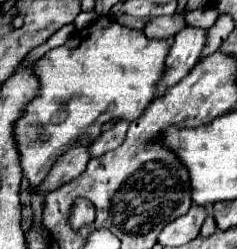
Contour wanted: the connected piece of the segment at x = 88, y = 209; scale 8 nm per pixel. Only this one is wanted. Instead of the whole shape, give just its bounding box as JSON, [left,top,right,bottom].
[68,197,96,231]

